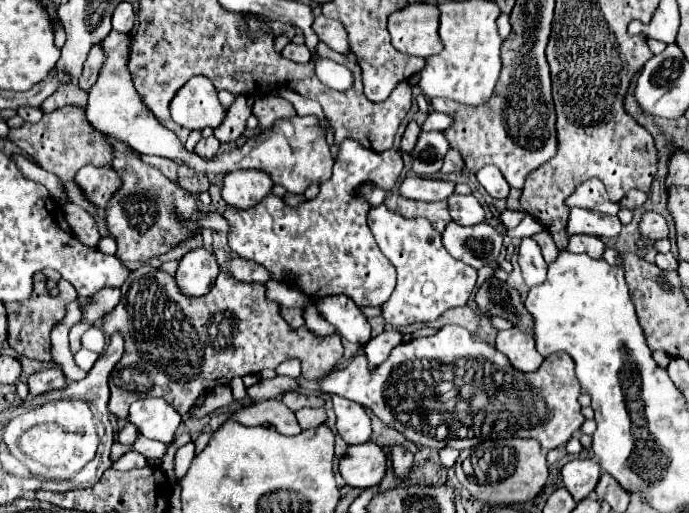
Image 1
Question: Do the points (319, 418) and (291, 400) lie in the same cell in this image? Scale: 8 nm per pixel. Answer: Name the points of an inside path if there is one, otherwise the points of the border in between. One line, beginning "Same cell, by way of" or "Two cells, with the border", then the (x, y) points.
Two cells, with the border (295, 413), (297, 413), (300, 409), (306, 407), (323, 407)

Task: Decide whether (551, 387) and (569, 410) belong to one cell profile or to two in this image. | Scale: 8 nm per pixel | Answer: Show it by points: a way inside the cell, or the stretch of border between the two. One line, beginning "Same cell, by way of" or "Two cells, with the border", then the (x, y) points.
Same cell, by way of (556, 401)

